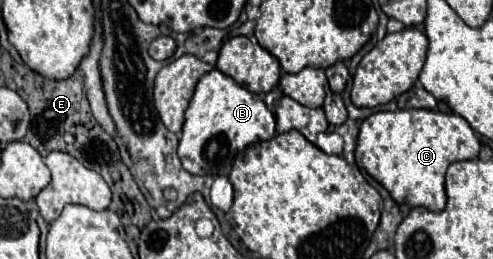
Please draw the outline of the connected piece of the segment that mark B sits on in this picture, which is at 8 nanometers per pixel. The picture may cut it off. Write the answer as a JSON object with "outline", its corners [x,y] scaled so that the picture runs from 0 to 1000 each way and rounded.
{"outline":[[[440,263],[420,278],[387,378],[375,432],[375,479],[363,533],[359,595],[367,633],[387,672],[424,680],[465,680],[481,587],[525,541],[550,541],[558,525],[558,448],[542,425],[538,394],[485,332],[465,293],[448,286]]]}

